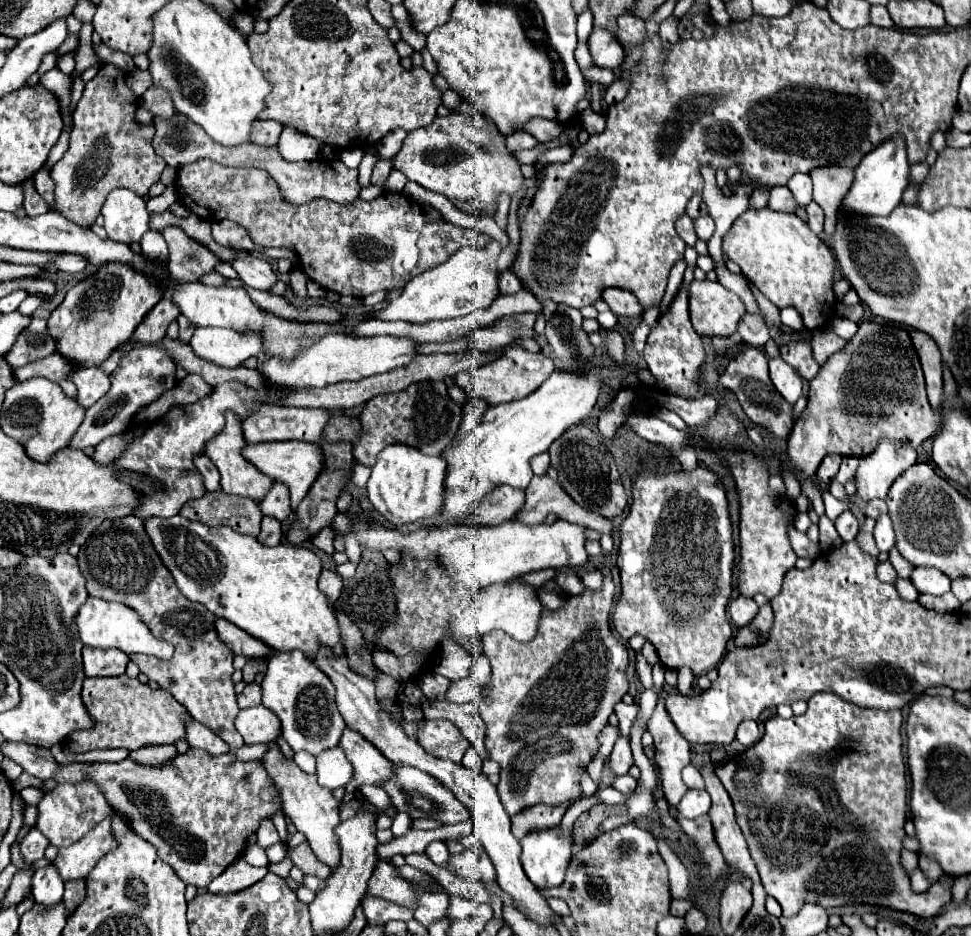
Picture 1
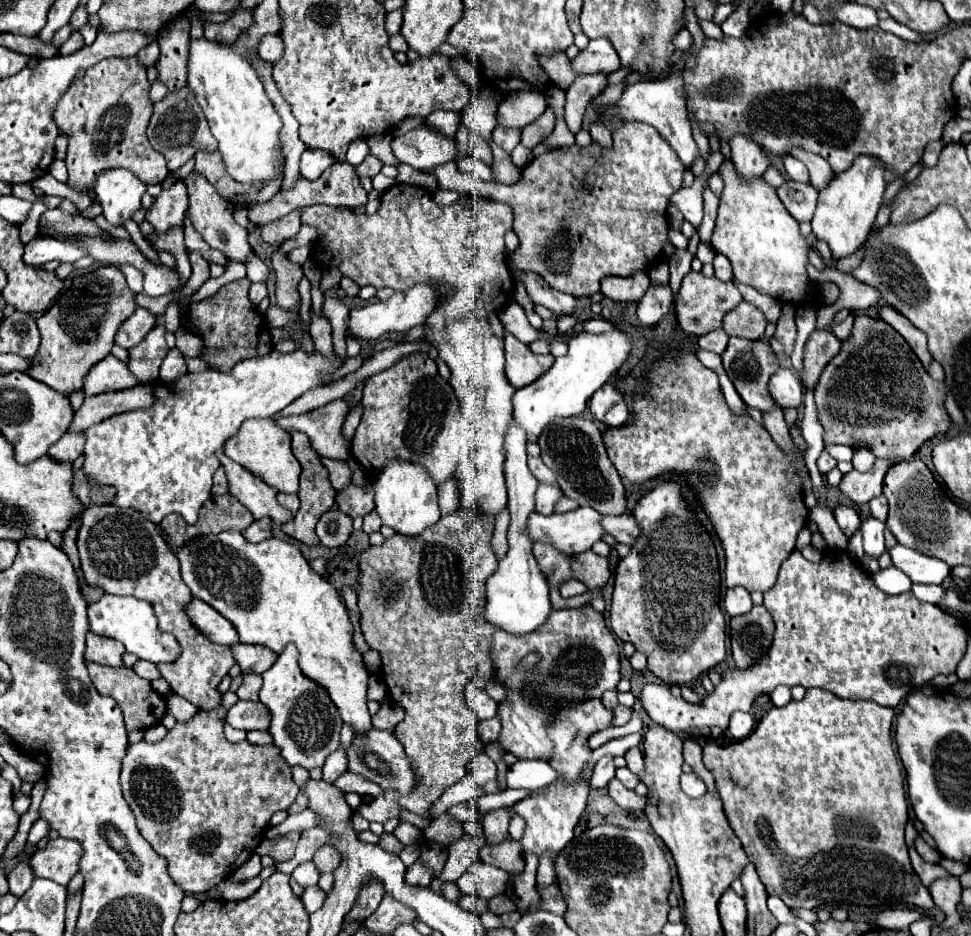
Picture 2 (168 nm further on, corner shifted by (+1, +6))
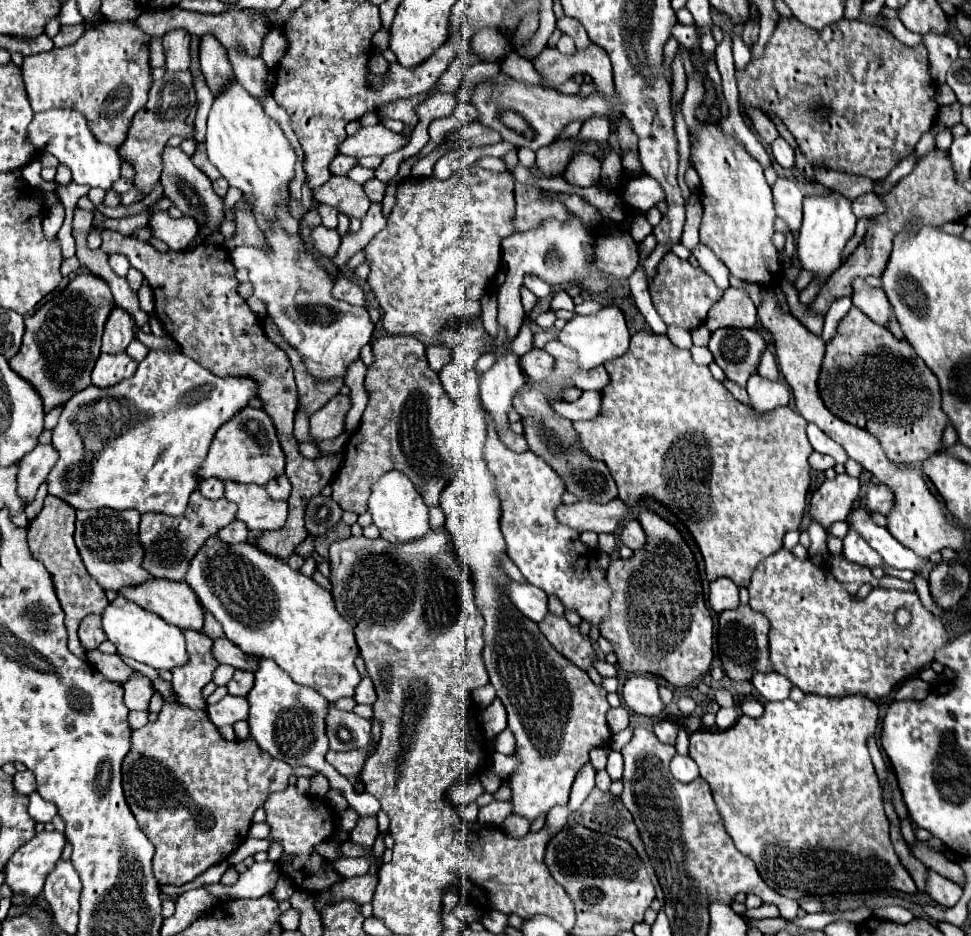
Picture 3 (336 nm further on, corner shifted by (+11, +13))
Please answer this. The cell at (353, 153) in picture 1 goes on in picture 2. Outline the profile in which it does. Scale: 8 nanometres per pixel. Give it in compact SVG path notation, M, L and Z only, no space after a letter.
M358 139L358 141L352 141L352 143L350 143L348 153L346 153L346 159L348 159L350 165L358 165L358 163L368 155L368 153L370 153L368 143L362 141L362 139Z

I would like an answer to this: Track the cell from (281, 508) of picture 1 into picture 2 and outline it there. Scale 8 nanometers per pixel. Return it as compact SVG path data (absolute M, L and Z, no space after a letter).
M278 493L278 503L284 505L284 507L286 507L288 511L292 511L292 513L296 513L298 507L300 507L300 499L298 499L298 495L294 495L294 493L290 493L290 495Z

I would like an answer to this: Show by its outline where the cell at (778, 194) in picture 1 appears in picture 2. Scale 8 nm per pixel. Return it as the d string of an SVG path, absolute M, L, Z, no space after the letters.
M786 181L782 187L778 187L778 197L798 223L812 221L818 191L810 183Z

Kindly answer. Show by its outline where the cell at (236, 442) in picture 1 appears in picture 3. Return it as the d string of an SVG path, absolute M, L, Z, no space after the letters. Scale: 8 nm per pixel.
M226 480L224 498L238 504L236 518L246 522L250 530L276 530L286 522L288 504L272 500L262 486L234 484L232 480Z

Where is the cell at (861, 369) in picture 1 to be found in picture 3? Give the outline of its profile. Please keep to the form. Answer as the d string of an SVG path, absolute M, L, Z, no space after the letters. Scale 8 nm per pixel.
M852 306L840 320L836 336L826 346L826 356L818 378L818 392L824 406L834 416L872 432L880 440L888 460L896 464L918 464L942 448L942 432L948 424L948 416L940 408L940 388L936 376L924 364L924 360L916 356L914 348L906 340L898 340L890 330L872 322L856 306Z

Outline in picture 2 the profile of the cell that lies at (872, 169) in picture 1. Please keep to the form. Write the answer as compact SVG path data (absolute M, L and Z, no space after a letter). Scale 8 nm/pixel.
M860 155L854 159L852 167L844 173L836 173L832 183L818 191L818 207L812 219L812 233L816 239L826 241L836 259L852 255L868 239L872 223L882 203L884 195L884 171L876 157Z

